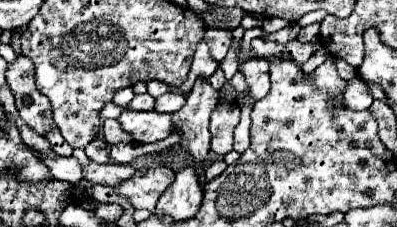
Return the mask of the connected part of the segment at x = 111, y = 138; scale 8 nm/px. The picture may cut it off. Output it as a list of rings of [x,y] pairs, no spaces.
[[[105,119],[103,121],[103,137],[109,145],[119,145],[119,143],[135,143],[131,139],[131,135],[127,135],[123,131],[123,127],[119,127],[117,119]]]

